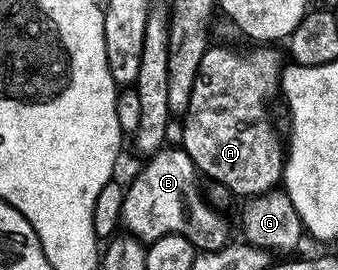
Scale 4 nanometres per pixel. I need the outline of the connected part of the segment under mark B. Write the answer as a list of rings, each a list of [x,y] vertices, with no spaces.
[[[162,147],[146,161],[149,162],[125,189],[121,219],[128,232],[142,243],[178,233],[203,253],[213,253],[230,244],[229,225],[221,214],[224,212],[214,208],[204,192],[201,194],[201,185],[197,182],[199,170],[183,147]]]

